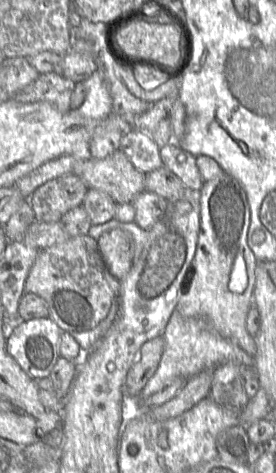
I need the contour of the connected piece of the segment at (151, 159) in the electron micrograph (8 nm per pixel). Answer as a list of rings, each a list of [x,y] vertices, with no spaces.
[[[135,129],[126,131],[120,140],[120,150],[143,174],[163,166],[159,149],[148,134]]]

